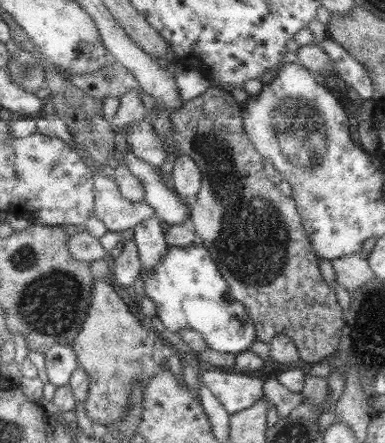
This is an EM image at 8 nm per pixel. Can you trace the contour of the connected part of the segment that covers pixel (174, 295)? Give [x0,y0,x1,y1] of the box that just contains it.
[140,246,258,356]

